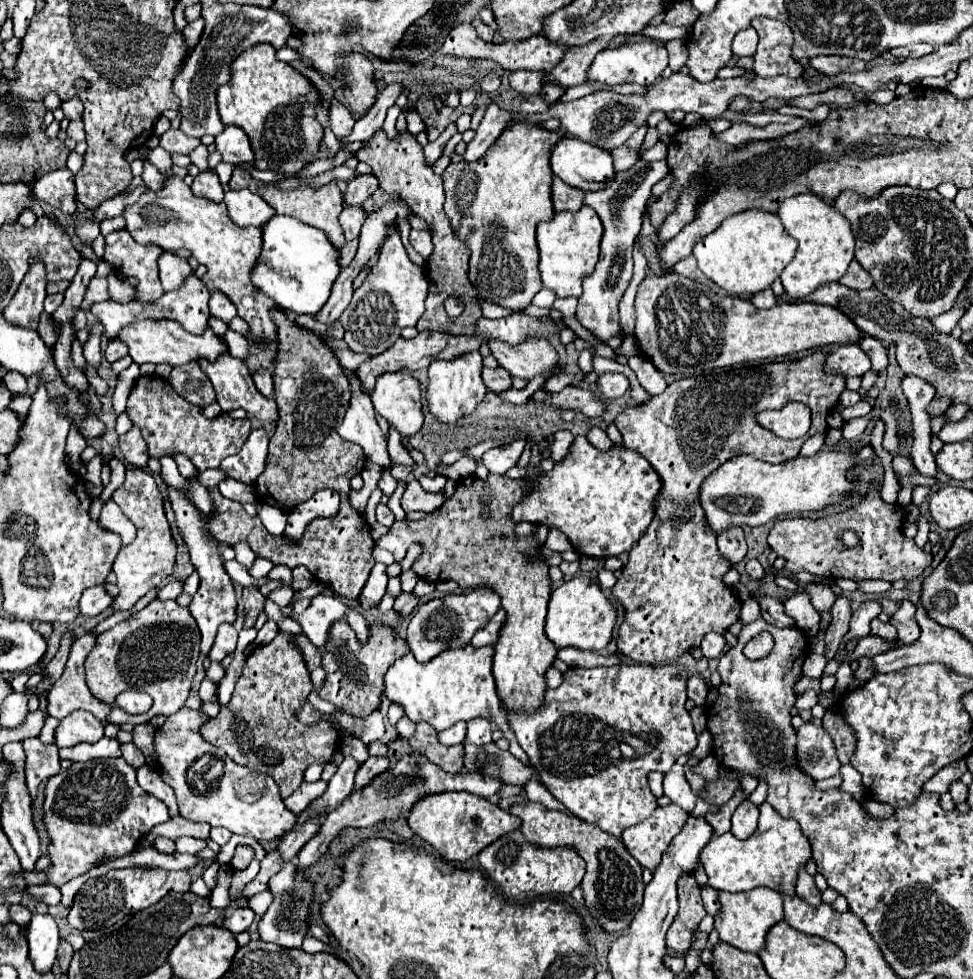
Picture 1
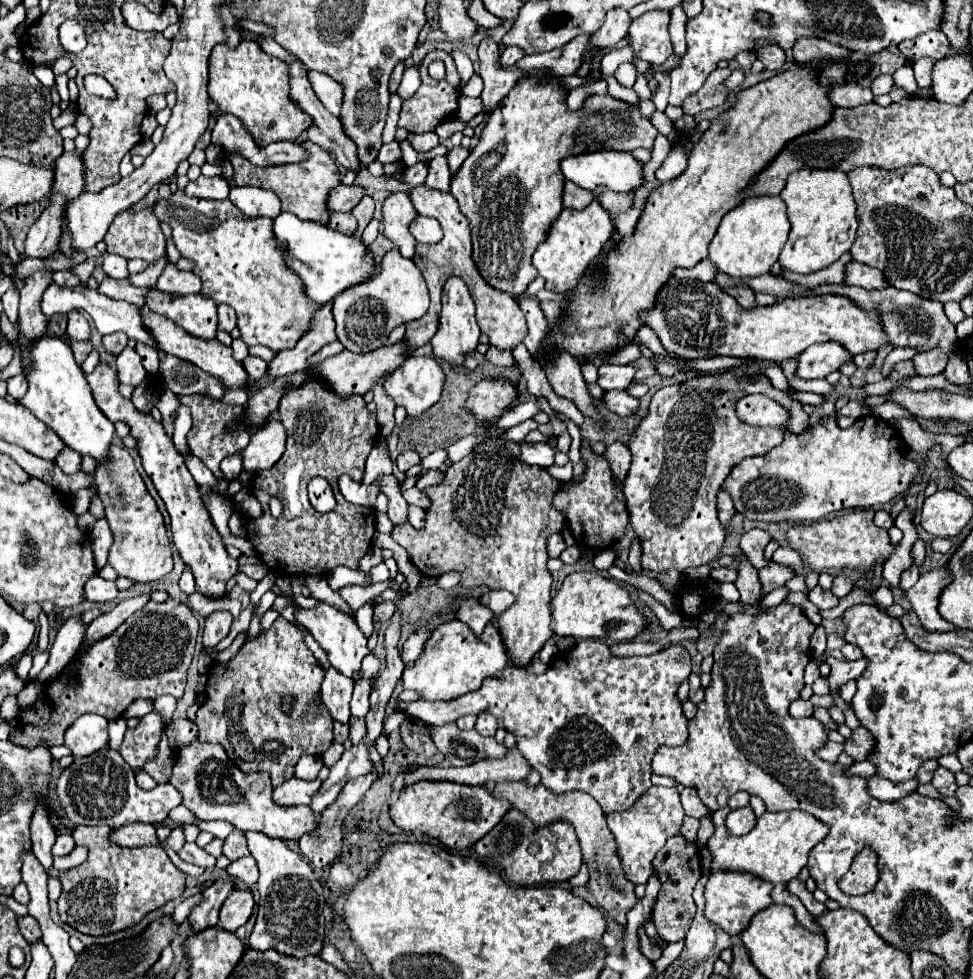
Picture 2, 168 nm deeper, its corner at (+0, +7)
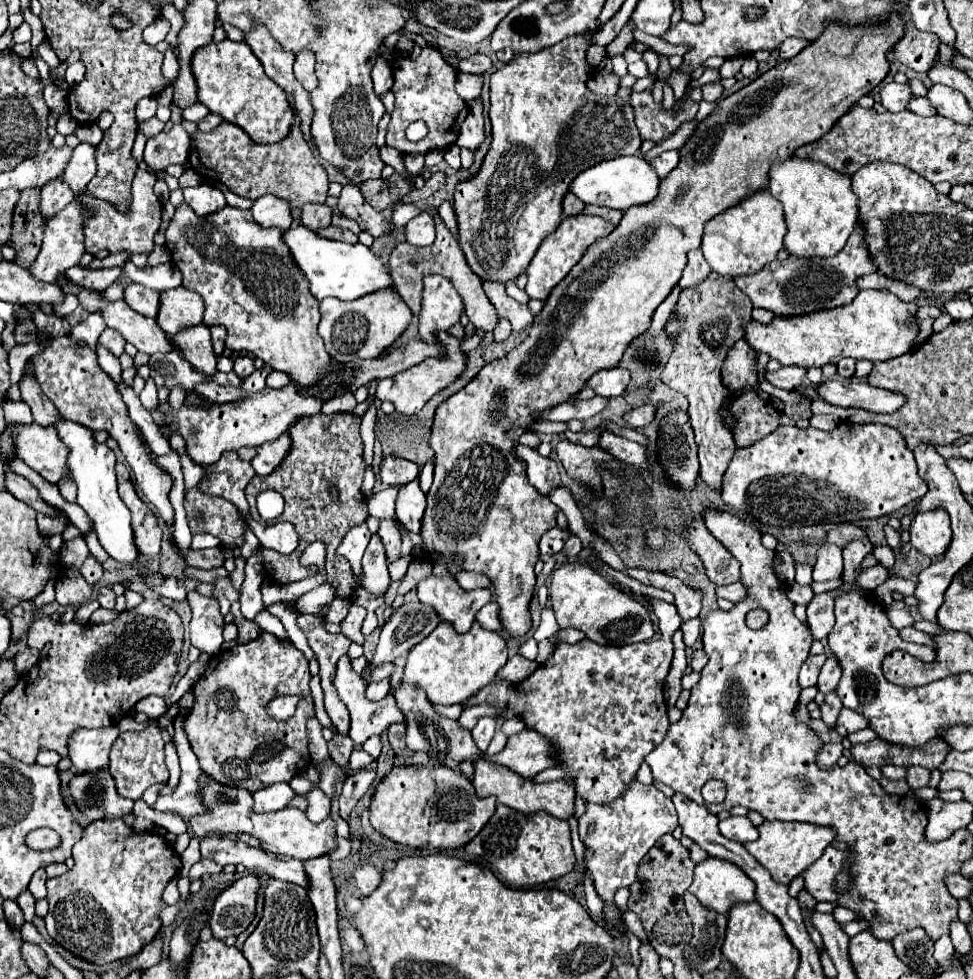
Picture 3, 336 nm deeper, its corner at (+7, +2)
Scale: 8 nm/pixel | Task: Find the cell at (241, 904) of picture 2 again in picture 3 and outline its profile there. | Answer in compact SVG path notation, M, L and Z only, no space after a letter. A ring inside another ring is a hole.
M241 876L215 898L209 914L215 938L225 940L227 936L239 936L247 930L255 916L257 888L259 880L255 876Z

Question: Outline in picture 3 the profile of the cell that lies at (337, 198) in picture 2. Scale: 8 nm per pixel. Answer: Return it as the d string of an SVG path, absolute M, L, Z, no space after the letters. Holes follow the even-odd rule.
M305 204L301 224L311 228L311 230L319 230L319 228L331 226L331 218L333 218L331 206L327 206L327 204Z

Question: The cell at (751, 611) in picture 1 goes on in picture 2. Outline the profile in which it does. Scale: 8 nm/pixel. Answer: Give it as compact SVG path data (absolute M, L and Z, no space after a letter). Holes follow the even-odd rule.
M719 583L718 586L721 598L727 602L738 602L740 600L740 593L734 583Z

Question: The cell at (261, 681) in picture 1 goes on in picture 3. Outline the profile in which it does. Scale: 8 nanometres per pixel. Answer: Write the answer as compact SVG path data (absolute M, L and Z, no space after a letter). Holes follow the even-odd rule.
M261 632L259 638L239 644L231 650L219 652L217 656L211 656L207 670L203 676L195 682L193 694L195 694L195 706L185 718L185 730L191 742L191 748L195 756L199 758L201 768L211 774L221 784L231 784L237 788L249 788L251 792L257 792L261 788L267 788L277 782L289 782L293 776L303 772L311 764L309 754L309 738L307 738L307 722L315 716L313 708L313 696L309 688L311 672L309 672L309 660L303 656L301 650L295 648L289 640L279 640L277 636L269 632ZM281 694L299 694L301 700L297 704L297 712L293 718L285 722L277 722L267 716L265 704Z

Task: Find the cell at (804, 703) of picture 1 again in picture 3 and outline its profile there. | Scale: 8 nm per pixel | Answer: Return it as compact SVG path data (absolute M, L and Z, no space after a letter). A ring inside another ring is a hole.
M811 719L808 726L817 732L817 735L824 743L841 743L844 739L841 735L837 733L834 729L829 729L824 723L819 723L819 719Z

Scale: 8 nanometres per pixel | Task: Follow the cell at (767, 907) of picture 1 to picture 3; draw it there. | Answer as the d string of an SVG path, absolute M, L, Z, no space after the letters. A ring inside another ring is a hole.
M707 858L695 866L689 892L699 898L705 908L727 914L739 902L755 902L755 884L735 864L719 858Z

